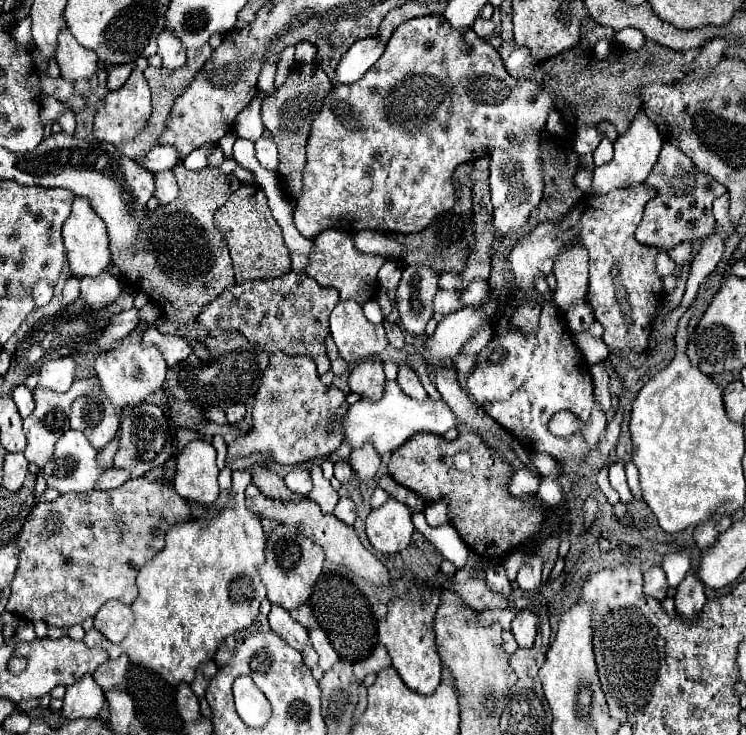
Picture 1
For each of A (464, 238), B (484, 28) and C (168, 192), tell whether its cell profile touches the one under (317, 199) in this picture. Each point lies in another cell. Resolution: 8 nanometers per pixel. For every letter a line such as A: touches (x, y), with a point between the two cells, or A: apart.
A: touches (444, 211)
B: touches (478, 35)
C: apart

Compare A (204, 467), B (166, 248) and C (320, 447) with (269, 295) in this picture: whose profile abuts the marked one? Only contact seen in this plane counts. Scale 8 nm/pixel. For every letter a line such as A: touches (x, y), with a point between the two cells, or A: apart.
A: apart
B: touches (216, 298)
C: touches (310, 358)

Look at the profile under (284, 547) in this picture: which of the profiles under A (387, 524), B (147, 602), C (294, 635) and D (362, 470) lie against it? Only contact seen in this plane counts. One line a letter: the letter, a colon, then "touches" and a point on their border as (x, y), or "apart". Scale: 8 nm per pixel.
A: apart
B: touches (259, 572)
C: touches (281, 606)
D: apart

